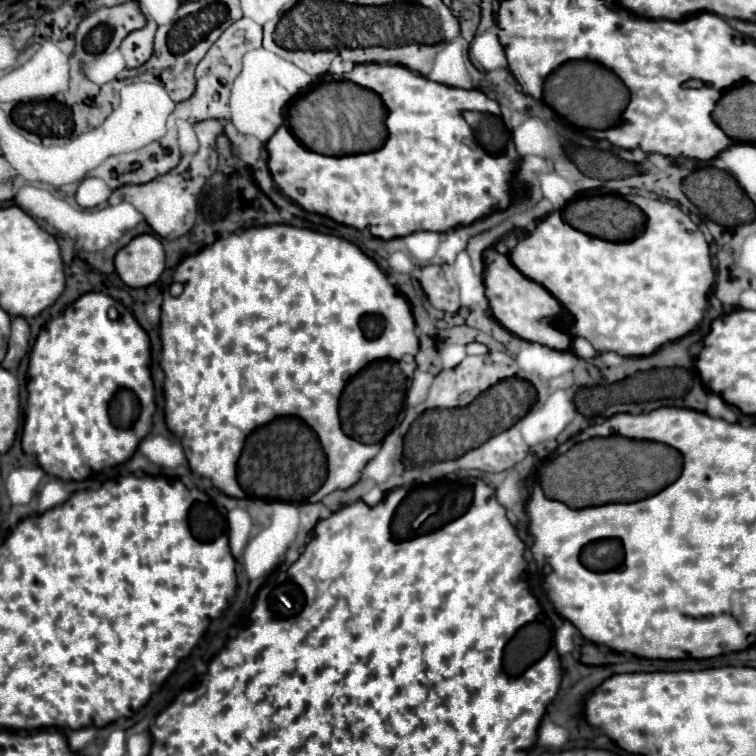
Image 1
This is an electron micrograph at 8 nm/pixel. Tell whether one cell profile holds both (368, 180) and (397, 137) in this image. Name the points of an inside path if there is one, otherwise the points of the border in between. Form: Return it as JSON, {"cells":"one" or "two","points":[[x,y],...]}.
{"cells":"one","points":[[383,159]]}

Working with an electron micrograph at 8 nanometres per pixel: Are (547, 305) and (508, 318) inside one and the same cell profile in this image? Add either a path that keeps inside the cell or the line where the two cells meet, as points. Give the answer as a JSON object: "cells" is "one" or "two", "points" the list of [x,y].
{"cells":"one","points":[[510,320]]}

